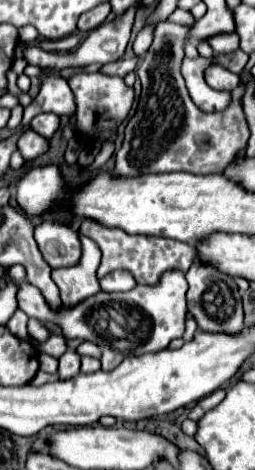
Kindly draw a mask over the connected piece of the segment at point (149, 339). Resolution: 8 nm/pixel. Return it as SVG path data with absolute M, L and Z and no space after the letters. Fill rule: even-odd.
M171 269L165 271L159 279L157 285L137 285L135 289L127 291L127 293L97 293L87 297L85 301L77 303L77 305L63 305L61 311L51 309L51 305L45 301L45 297L41 295L41 291L37 287L33 287L31 283L21 285L17 299L19 299L19 309L23 309L29 317L45 323L53 323L61 329L65 339L83 339L83 341L93 341L101 347L101 369L105 371L113 371L127 355L145 355L151 351L161 351L165 349L173 339L181 337L185 331L185 313L187 313L187 303L185 303L185 293L187 293L187 281L185 281L185 273L179 269Z

